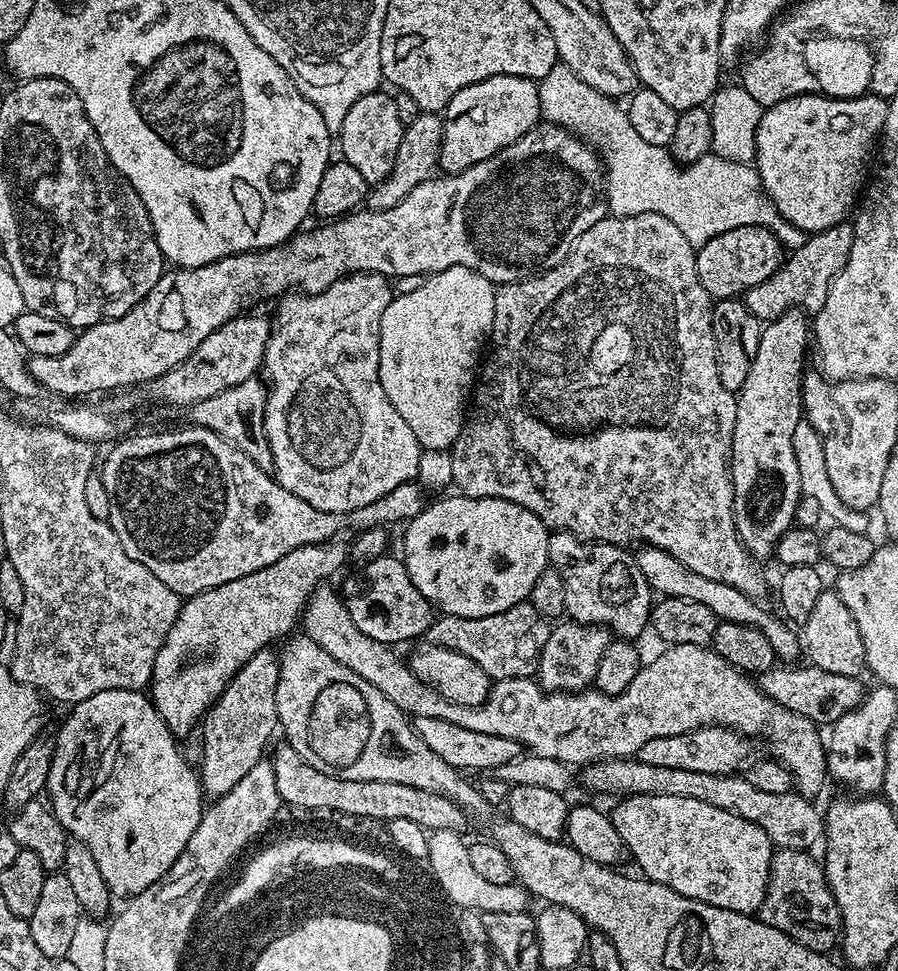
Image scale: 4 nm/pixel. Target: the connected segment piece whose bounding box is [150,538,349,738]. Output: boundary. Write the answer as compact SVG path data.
M337 538L328 541L327 544L311 544L310 546L302 546L298 550L290 550L290 554L286 554L286 558L278 558L278 562L274 562L274 566L266 566L262 570L254 570L254 574L246 574L246 578L234 578L234 582L226 582L222 586L214 586L210 590L199 592L196 596L187 597L181 603L177 620L170 627L170 632L166 634L165 641L162 642L161 649L158 650L157 657L154 659L153 674L150 683L152 705L158 710L162 722L171 730L173 736L183 738L196 723L197 727L205 719L206 713L211 709L212 705L216 703L217 698L222 694L222 690L226 690L226 686L232 681L234 674L238 674L238 670L242 670L242 666L246 666L246 662L250 662L250 658L254 658L254 654L258 654L266 647L275 645L274 642L279 636L285 635L284 637L287 637L293 631L291 628L295 624L297 627L305 604L307 604L312 596L313 590L323 581L320 579L323 576L334 575L343 566L344 560L347 561L349 559L349 545L347 543L343 544L344 542L343 539Z

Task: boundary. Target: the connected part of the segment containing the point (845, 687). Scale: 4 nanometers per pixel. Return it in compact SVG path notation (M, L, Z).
M777 666L759 673L758 687L765 692L778 706L786 706L786 710L794 710L794 714L802 714L802 718L810 718L818 726L830 726L842 714L850 714L850 710L864 701L866 684L863 679L846 674L830 674L830 670L822 670L805 666Z

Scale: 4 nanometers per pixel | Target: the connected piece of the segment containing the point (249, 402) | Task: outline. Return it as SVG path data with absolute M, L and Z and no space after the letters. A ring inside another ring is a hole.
M253 378L238 386L230 386L230 390L222 390L222 394L214 394L214 398L206 398L202 402L191 405L191 423L197 428L205 428L226 438L226 442L242 450L242 454L250 457L257 466L268 470L272 466L272 455L268 439L264 436L264 407L267 401L268 388L265 381Z

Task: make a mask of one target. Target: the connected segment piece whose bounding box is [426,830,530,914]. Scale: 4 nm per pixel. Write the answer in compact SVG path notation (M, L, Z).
M438 830L432 832L428 837L426 864L427 867L432 867L433 878L431 877L431 879L438 885L439 891L449 901L452 899L458 907L469 908L470 911L476 912L475 914L525 911L529 907L529 892L519 882L502 886L498 886L494 882L486 882L486 878L482 878L474 871L474 865L471 864L468 857L468 844L462 837L460 832L451 832L450 830Z

